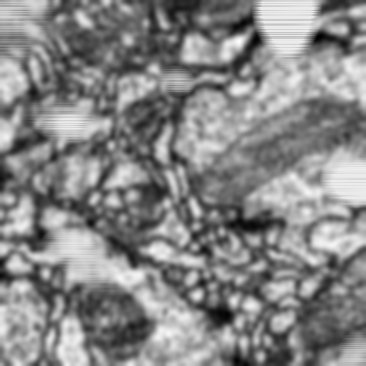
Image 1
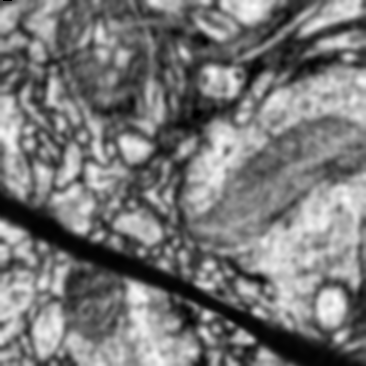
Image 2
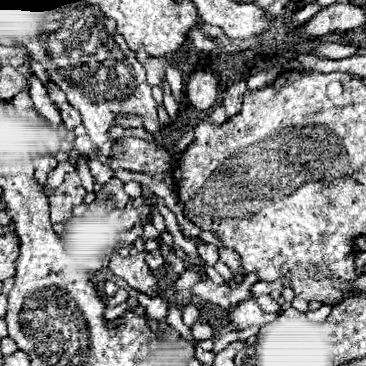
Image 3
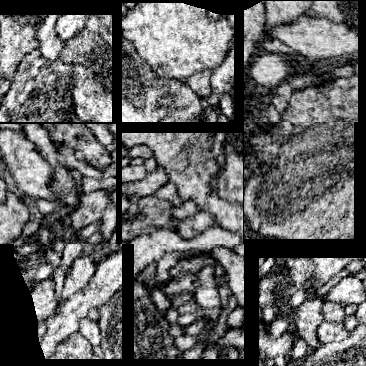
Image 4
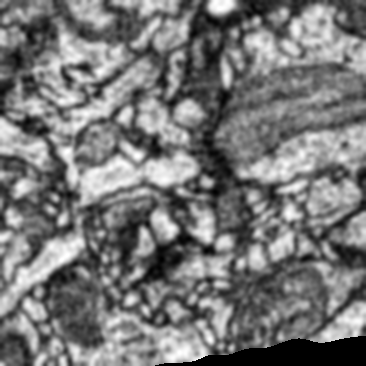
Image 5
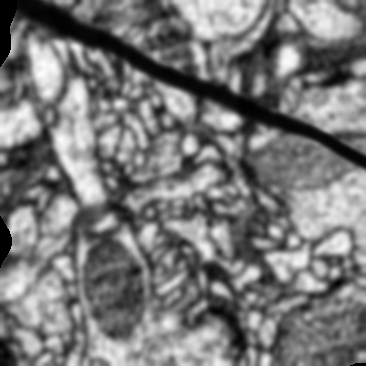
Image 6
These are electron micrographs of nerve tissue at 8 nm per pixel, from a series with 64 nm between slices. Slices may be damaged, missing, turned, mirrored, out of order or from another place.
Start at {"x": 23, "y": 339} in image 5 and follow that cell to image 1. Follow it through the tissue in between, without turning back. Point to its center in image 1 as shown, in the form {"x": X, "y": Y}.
{"x": 13, "y": 315}

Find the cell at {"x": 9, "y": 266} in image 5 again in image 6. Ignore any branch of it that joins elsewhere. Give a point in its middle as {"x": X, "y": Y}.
{"x": 63, "y": 208}

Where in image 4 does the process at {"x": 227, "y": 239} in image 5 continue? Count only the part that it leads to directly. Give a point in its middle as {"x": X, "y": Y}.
{"x": 275, "y": 329}

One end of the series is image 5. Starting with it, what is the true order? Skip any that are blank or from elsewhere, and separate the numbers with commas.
5, 4, 6, 3, 2, 1

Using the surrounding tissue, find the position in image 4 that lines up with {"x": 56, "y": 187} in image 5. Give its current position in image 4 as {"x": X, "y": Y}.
{"x": 95, "y": 220}

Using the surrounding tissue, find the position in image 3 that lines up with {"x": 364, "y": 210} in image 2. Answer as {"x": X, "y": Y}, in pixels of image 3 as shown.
{"x": 345, "y": 216}

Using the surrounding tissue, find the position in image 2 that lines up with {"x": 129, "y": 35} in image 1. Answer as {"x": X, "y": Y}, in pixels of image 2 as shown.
{"x": 133, "y": 62}

